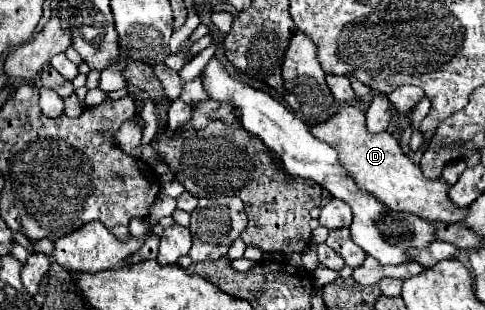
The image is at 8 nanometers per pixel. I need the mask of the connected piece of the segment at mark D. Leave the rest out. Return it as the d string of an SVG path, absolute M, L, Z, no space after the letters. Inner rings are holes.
M341 105L339 111L329 117L323 123L309 125L309 131L329 143L339 153L339 163L345 167L347 175L357 183L357 187L369 195L373 195L377 201L381 201L391 211L405 211L413 213L417 217L423 217L427 221L443 221L443 223L457 223L463 221L467 215L467 209L455 207L449 197L449 185L445 179L427 179L421 169L411 163L397 139L389 131L385 133L369 133L365 125L365 113L353 105Z

